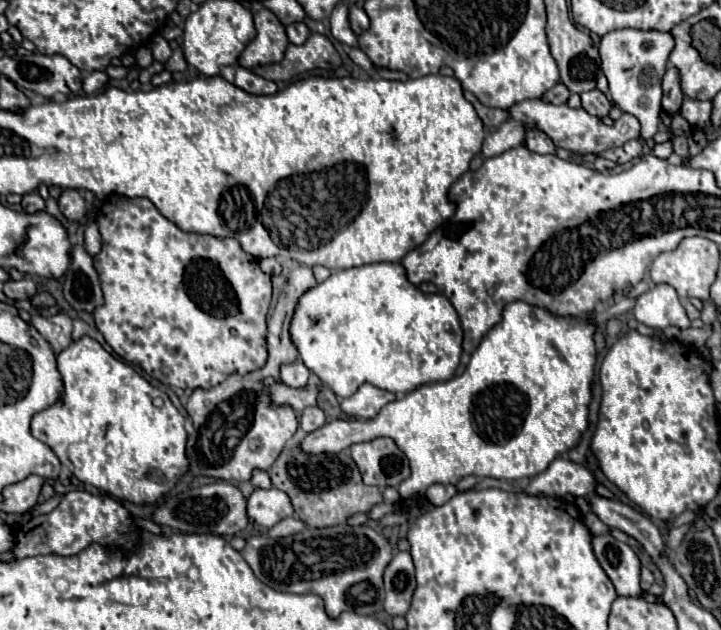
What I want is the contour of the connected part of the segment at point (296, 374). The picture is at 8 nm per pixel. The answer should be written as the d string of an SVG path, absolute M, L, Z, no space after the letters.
M292 362L292 364L282 364L280 366L280 380L286 382L288 386L294 386L294 388L304 386L308 376L310 376L310 370L300 362Z

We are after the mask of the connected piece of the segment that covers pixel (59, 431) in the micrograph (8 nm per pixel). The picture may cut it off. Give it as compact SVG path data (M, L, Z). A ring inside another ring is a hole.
M90 336L74 340L58 354L56 362L64 390L56 404L32 416L34 438L48 444L58 456L60 464L66 466L80 482L92 484L114 498L134 504L152 504L172 490L178 478L186 472L186 430L184 418L174 408L170 398L162 390L154 388L146 378L142 378L130 364L106 352ZM152 396L160 396L164 406L156 408L152 404Z

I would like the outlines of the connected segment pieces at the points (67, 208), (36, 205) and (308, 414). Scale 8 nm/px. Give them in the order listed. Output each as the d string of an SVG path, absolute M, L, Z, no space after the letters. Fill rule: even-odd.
M62 190L58 206L60 206L60 212L66 216L66 220L82 222L86 216L86 202L78 190Z
M30 192L30 194L24 194L22 196L22 208L28 212L28 214L34 214L34 212L40 212L44 210L44 200L40 198L38 192Z
M318 406L306 408L306 410L302 412L302 418L300 418L300 426L302 426L304 432L312 432L312 430L316 430L316 428L320 428L324 422L326 422L324 412L322 412Z

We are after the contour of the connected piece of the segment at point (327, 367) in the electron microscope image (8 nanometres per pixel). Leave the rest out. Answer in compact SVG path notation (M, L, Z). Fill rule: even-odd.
M390 262L366 264L330 274L330 278L300 298L290 334L304 364L340 398L352 396L364 382L394 394L408 394L424 384L450 380L462 352L460 320L448 298L442 294L424 294L408 282L400 264Z

